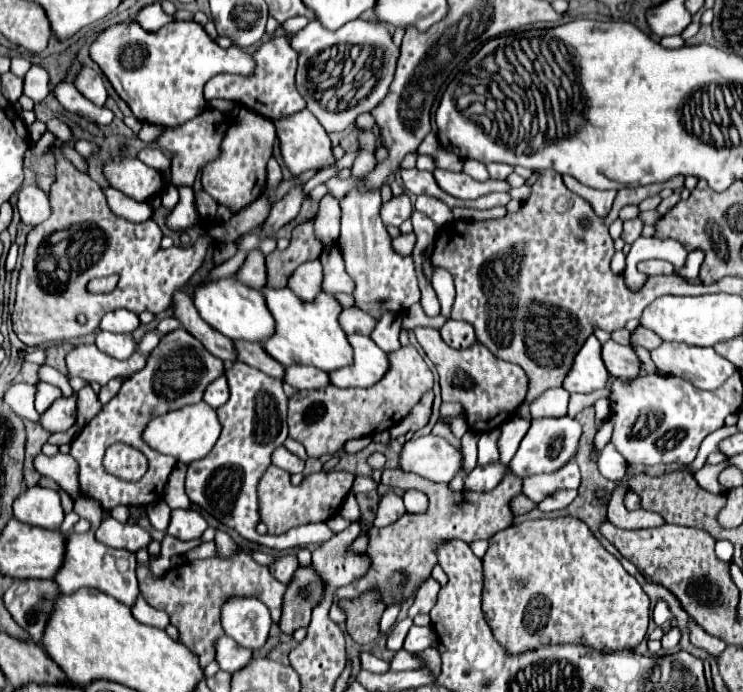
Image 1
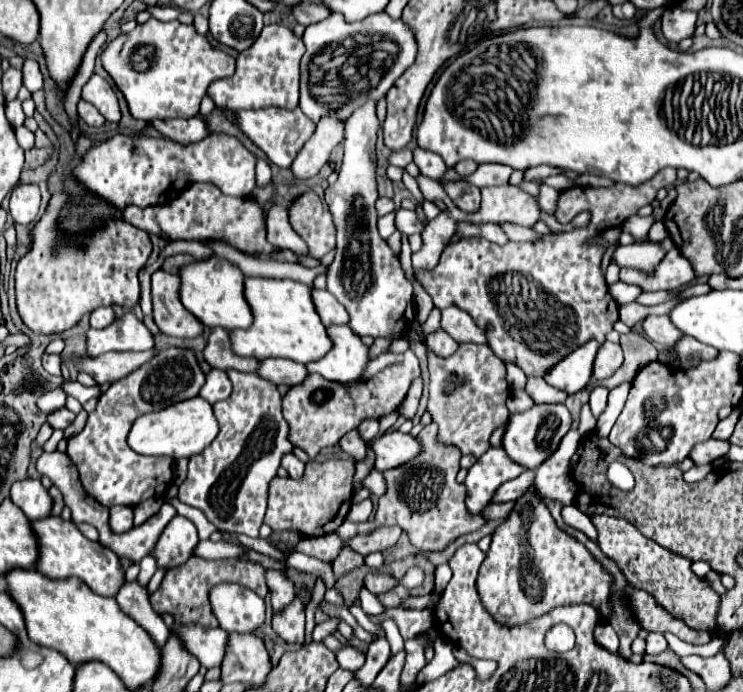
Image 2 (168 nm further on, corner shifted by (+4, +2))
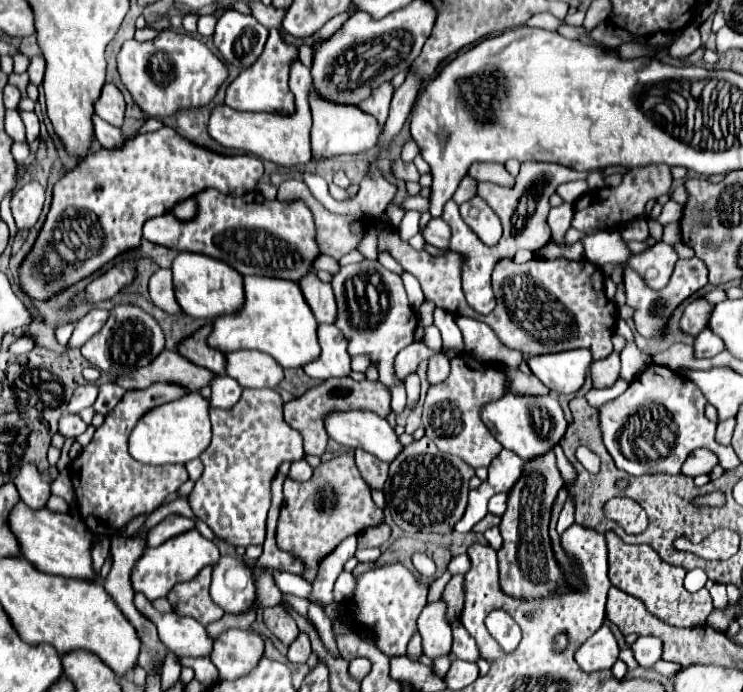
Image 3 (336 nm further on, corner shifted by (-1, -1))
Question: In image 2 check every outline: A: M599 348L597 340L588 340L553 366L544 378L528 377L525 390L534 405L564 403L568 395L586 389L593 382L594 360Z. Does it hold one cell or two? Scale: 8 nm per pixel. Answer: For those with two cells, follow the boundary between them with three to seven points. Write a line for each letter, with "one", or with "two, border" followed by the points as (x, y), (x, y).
A: two, border (543, 379), (551, 386), (562, 389), (567, 395)

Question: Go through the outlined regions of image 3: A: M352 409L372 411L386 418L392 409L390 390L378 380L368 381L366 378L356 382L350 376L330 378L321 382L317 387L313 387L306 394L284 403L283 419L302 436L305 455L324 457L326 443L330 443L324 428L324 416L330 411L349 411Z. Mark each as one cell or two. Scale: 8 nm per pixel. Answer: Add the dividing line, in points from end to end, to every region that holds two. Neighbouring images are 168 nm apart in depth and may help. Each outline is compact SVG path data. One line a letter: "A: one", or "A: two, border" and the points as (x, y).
A: one

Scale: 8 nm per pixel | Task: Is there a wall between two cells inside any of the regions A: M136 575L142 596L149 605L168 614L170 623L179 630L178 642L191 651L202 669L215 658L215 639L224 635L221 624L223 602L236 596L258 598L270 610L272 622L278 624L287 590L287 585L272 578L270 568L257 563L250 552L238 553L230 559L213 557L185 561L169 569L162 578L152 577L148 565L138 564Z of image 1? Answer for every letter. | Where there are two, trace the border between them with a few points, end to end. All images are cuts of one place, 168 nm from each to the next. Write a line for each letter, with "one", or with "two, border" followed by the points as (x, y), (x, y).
A: one

